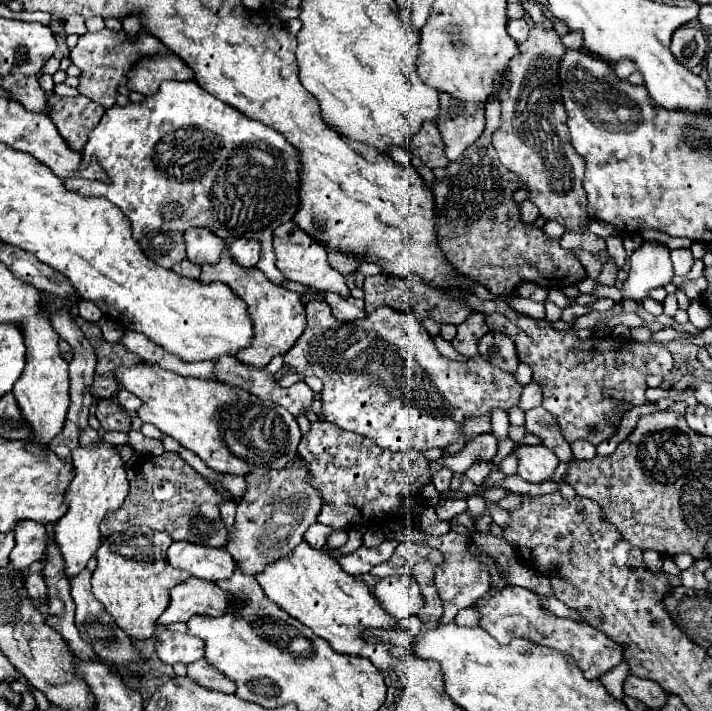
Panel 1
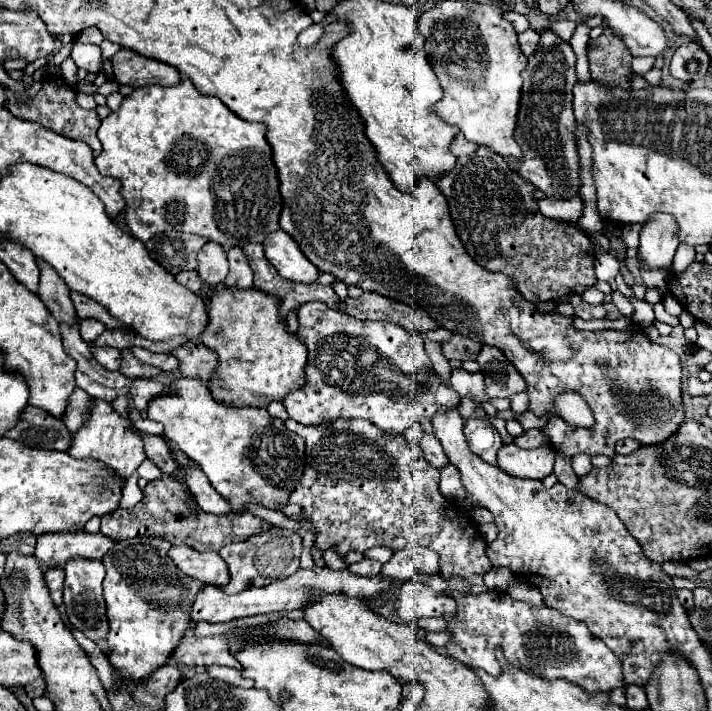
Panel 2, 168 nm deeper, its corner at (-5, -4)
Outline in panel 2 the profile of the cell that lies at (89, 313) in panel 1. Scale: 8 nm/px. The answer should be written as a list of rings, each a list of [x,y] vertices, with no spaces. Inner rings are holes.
[[[85,318],[85,320],[81,320],[81,324],[79,324],[81,338],[83,338],[85,342],[93,342],[99,334],[105,332],[105,328],[107,328],[107,326],[105,326],[103,322],[95,320],[95,318]]]

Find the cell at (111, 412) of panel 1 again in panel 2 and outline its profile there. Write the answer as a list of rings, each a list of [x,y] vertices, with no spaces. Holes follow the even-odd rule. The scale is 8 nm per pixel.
[[[133,428],[135,432],[139,432],[139,436],[143,438],[145,442],[145,454],[149,460],[153,460],[161,472],[175,472],[175,468],[179,466],[171,456],[169,456],[169,448],[167,448],[167,442],[163,436],[155,436],[155,434],[147,434],[147,432],[141,432],[137,428]]]

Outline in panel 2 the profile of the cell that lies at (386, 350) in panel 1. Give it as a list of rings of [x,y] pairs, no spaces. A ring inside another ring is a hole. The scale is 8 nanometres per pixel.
[[[307,302],[307,304],[299,306],[297,316],[299,316],[299,334],[301,334],[301,340],[305,342],[305,346],[307,346],[307,352],[309,352],[307,364],[305,364],[305,370],[303,370],[303,372],[305,372],[305,384],[303,384],[301,390],[295,390],[295,392],[291,390],[291,392],[283,398],[283,404],[285,404],[287,412],[289,412],[289,416],[295,418],[297,422],[301,422],[301,424],[321,424],[321,422],[335,422],[335,420],[339,420],[339,418],[349,418],[349,420],[353,420],[353,418],[363,418],[363,420],[369,420],[371,424],[375,424],[377,428],[381,428],[383,432],[387,432],[387,434],[391,434],[391,436],[399,436],[399,434],[405,434],[405,430],[407,430],[411,424],[415,424],[417,420],[421,420],[421,418],[431,420],[435,414],[439,414],[439,412],[449,412],[449,410],[455,410],[455,408],[459,406],[461,396],[453,390],[451,382],[441,380],[441,376],[433,370],[431,360],[429,360],[429,356],[427,356],[427,352],[425,352],[425,348],[423,348],[423,338],[419,336],[419,332],[407,332],[403,326],[391,324],[391,322],[361,322],[361,320],[351,318],[351,316],[345,314],[345,312],[337,312],[337,310],[329,308],[329,306],[323,304],[323,302]]]

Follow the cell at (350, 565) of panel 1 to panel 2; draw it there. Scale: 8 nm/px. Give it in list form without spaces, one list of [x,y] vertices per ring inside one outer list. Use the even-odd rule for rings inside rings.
[[[363,558],[361,562],[351,564],[351,566],[349,566],[349,572],[355,574],[355,576],[377,576],[377,574],[379,574],[379,568],[381,568],[381,562]]]

